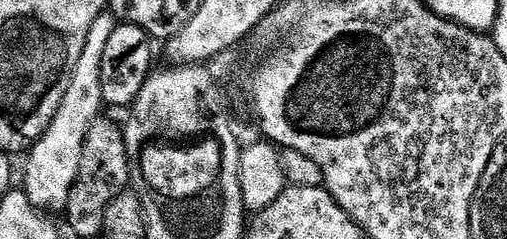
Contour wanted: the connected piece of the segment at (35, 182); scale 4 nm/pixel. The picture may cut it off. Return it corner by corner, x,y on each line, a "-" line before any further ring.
87,104
78,105
76,108
60,105
56,108
50,127
37,138
33,146
29,147
30,159
26,162
24,189
35,206
49,208
51,211
61,211
65,207
80,164
80,152
84,146
88,124
99,115
99,112
96,107

